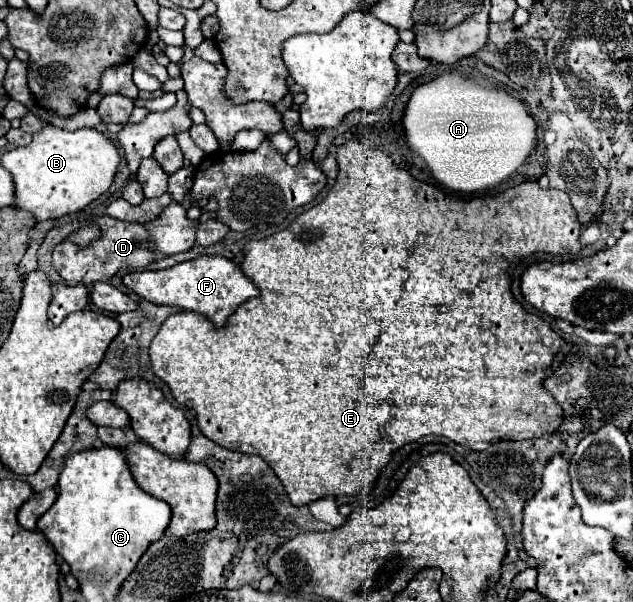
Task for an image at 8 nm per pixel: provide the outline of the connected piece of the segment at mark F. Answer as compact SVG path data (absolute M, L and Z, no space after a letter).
M199 256L195 260L179 262L171 268L163 268L163 270L129 272L123 276L123 284L143 300L149 300L153 304L177 306L187 312L203 314L215 326L223 326L225 320L233 314L233 310L241 302L259 294L259 290L243 274L243 270L235 262L231 262L223 256Z

